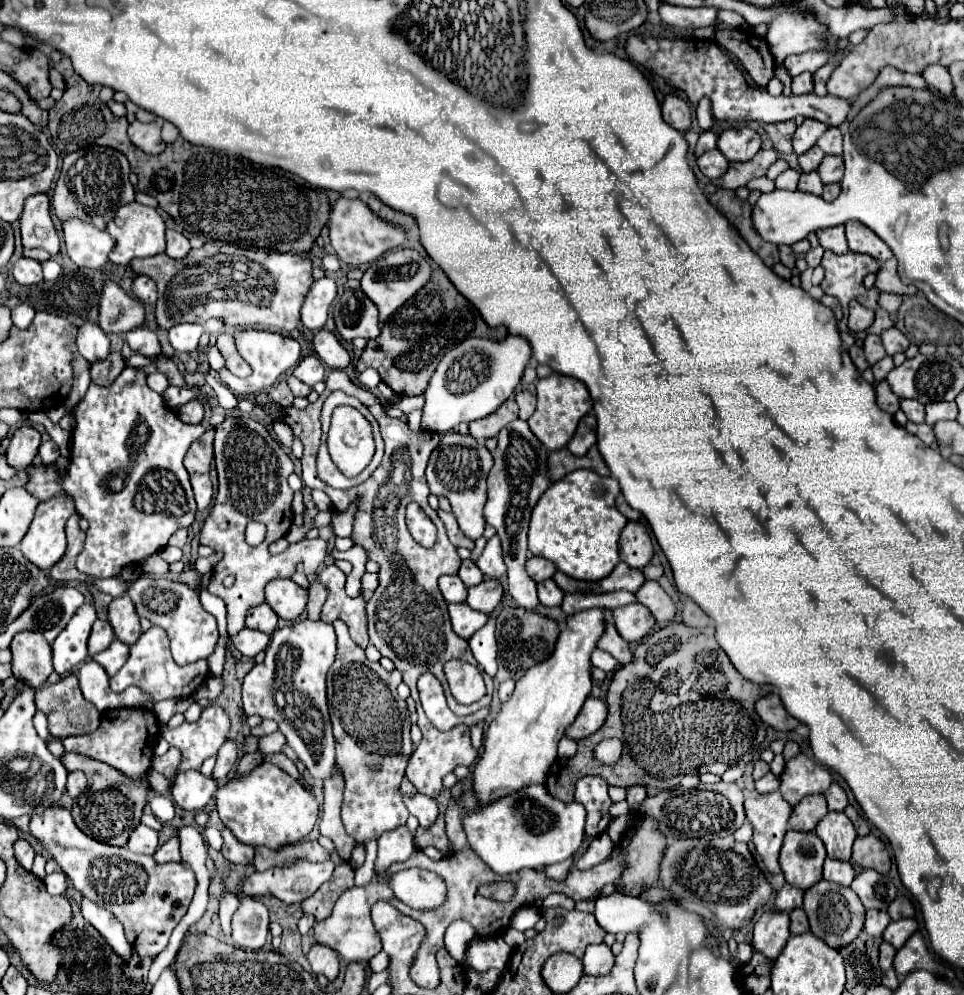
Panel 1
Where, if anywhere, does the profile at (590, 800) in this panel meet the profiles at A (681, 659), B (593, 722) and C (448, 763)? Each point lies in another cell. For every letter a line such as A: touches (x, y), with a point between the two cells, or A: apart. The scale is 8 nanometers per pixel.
A: touches (587, 775)
B: apart
C: apart

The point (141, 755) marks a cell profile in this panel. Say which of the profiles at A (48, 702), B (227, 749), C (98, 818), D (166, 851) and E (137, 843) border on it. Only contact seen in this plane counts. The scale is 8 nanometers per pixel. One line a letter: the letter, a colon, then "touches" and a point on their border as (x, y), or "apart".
A: touches (85, 733)
B: apart
C: touches (105, 763)
D: apart
E: apart

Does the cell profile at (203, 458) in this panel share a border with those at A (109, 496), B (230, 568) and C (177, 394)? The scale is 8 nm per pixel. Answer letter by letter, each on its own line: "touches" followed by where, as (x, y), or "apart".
A: touches (188, 448)
B: touches (212, 443)
C: apart

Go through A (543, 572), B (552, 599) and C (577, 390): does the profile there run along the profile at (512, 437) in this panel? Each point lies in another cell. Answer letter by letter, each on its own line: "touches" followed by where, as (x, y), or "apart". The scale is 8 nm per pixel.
A: touches (528, 574)
B: touches (538, 594)
C: touches (536, 436)

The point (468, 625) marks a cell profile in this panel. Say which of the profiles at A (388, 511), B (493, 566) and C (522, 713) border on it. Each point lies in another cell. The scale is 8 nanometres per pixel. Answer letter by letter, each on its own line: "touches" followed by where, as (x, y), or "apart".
A: touches (452, 626)
B: apart
C: apart

